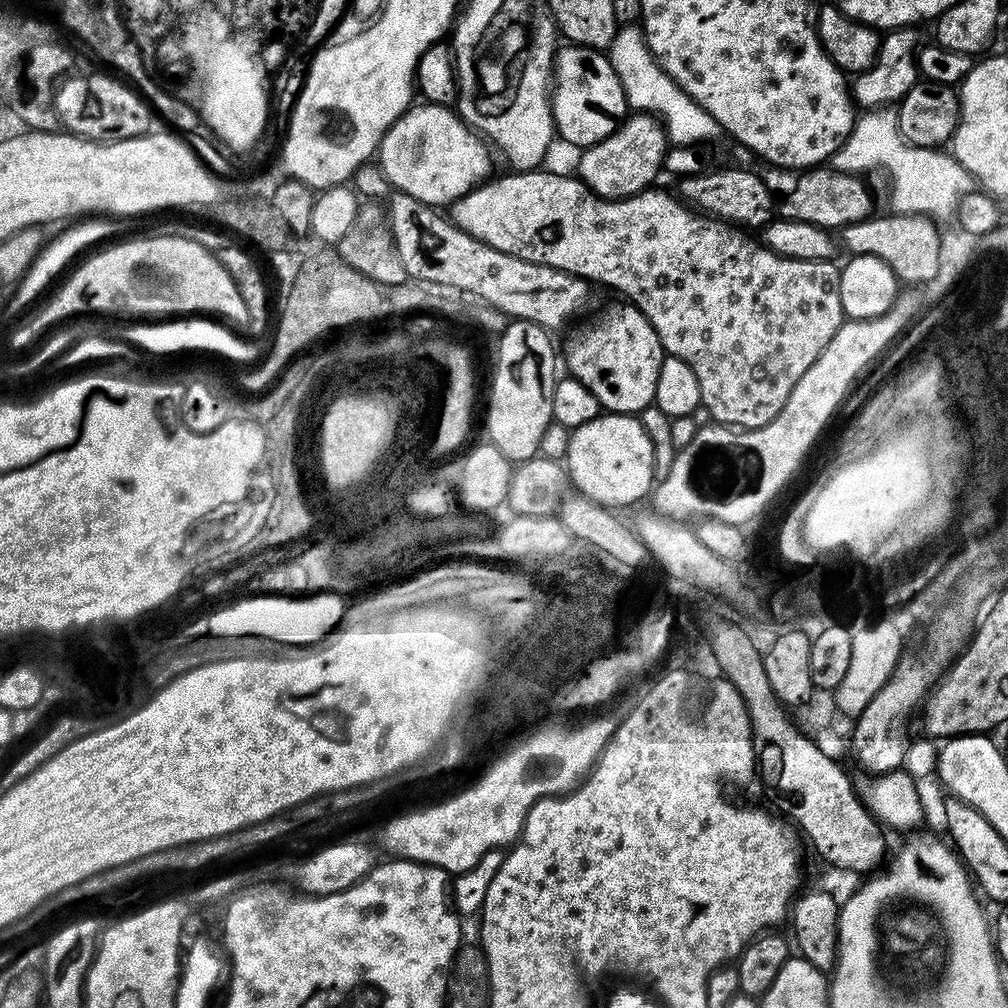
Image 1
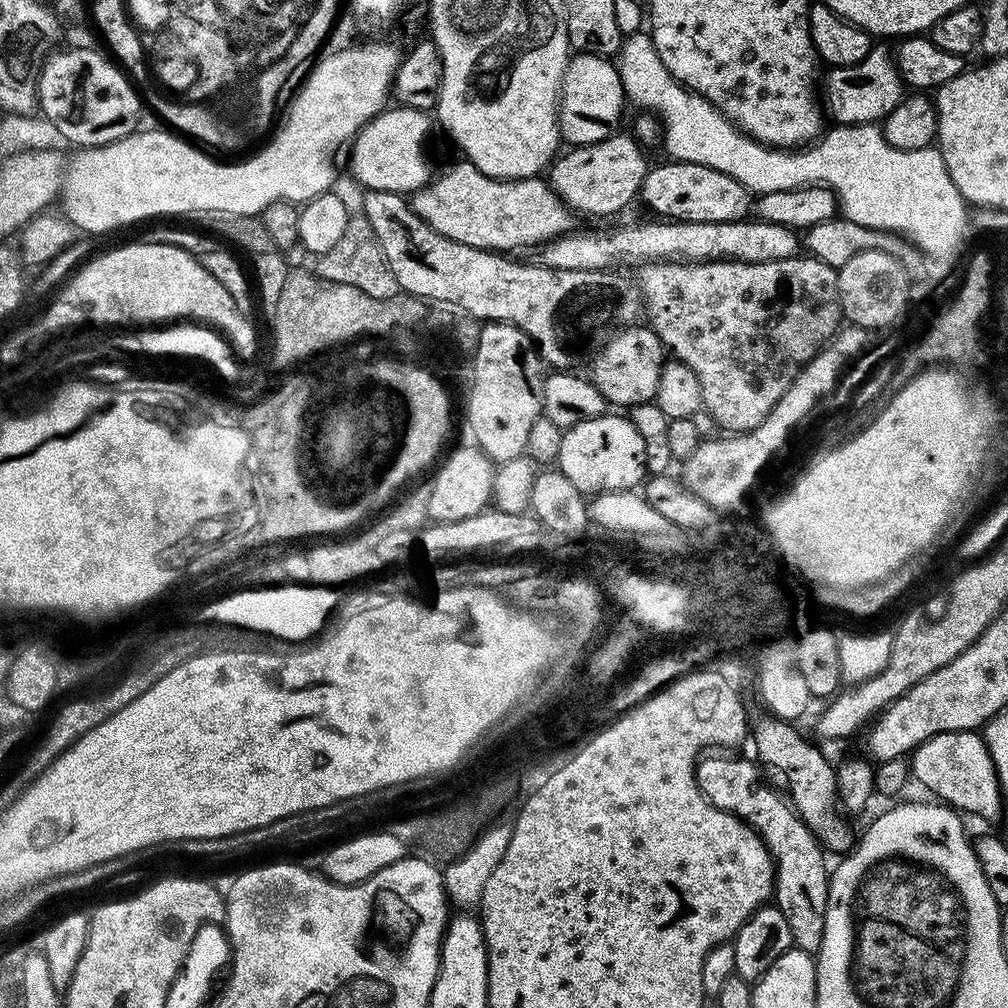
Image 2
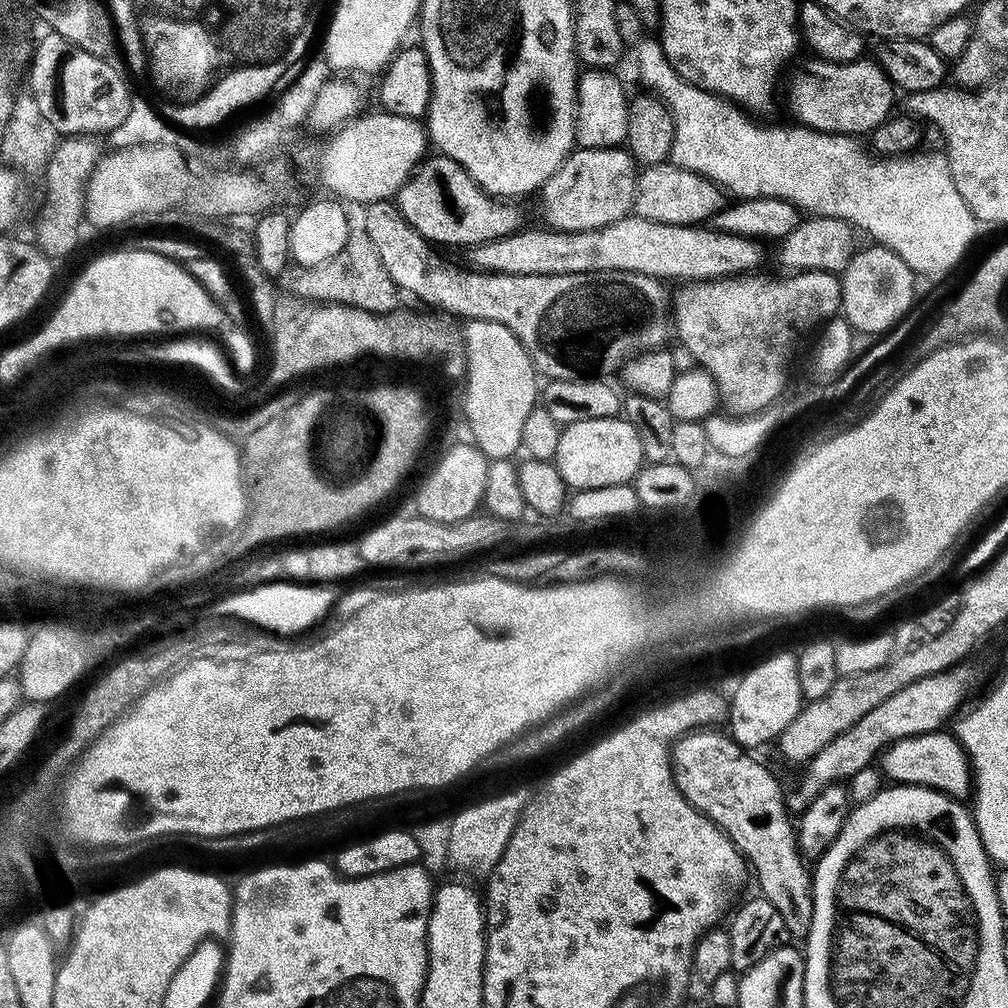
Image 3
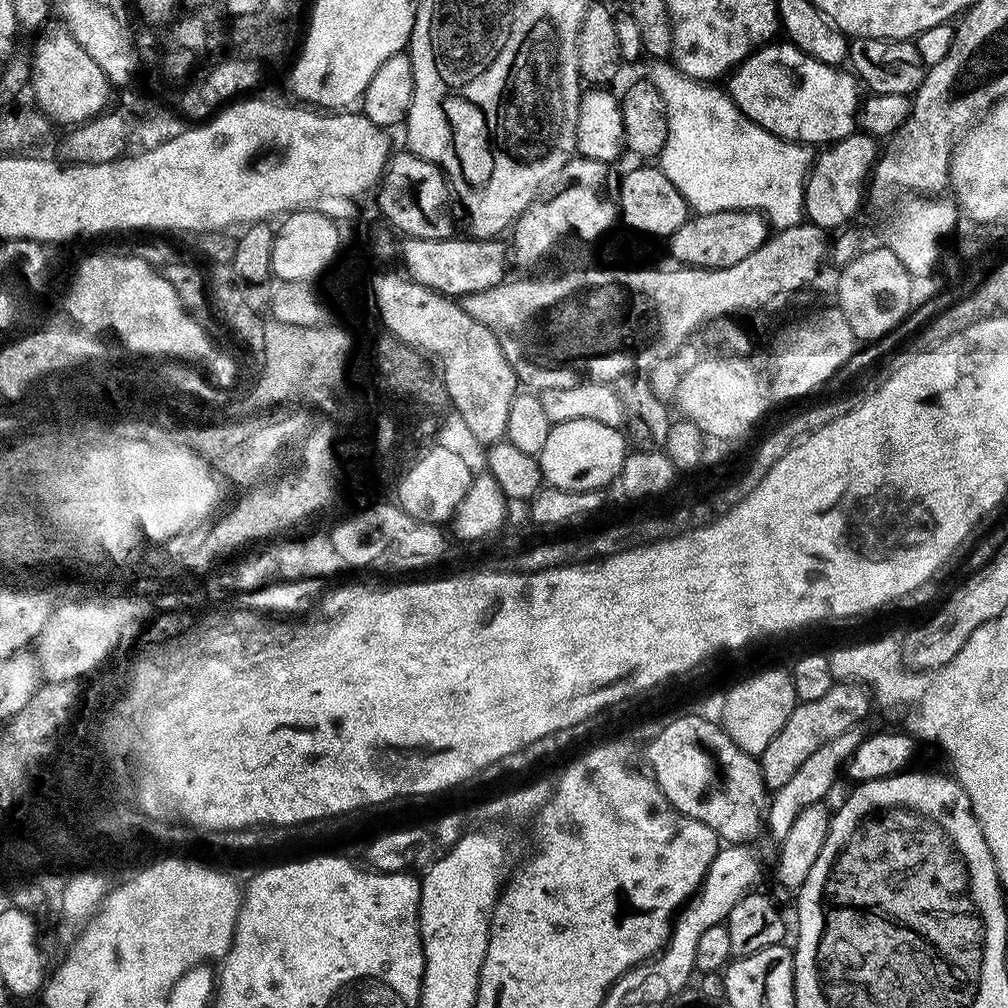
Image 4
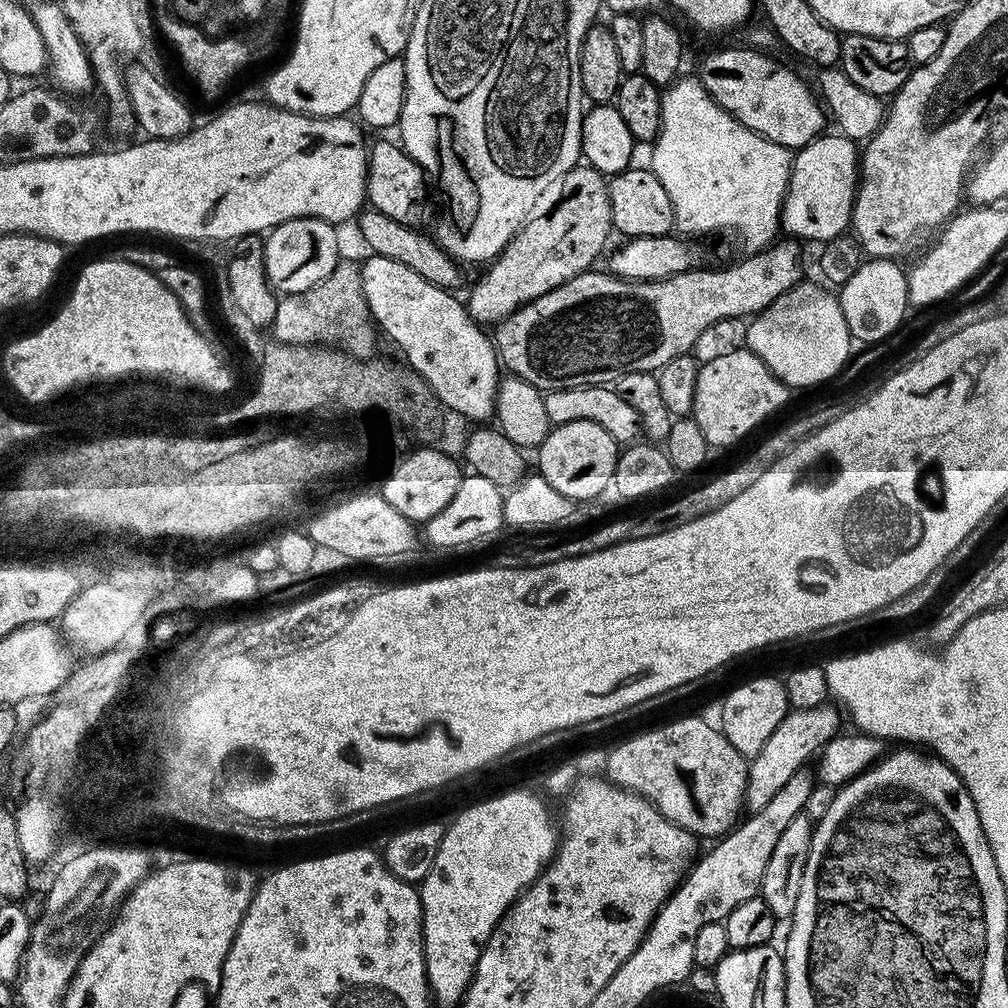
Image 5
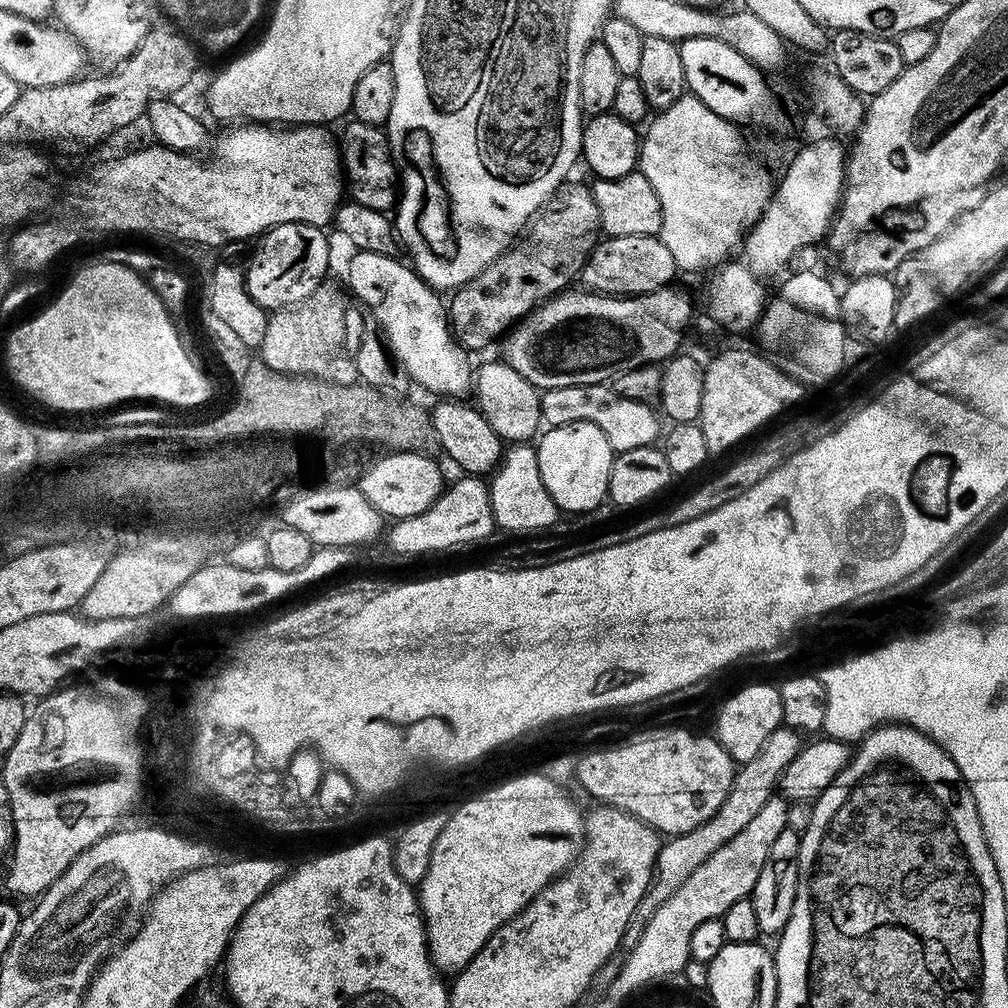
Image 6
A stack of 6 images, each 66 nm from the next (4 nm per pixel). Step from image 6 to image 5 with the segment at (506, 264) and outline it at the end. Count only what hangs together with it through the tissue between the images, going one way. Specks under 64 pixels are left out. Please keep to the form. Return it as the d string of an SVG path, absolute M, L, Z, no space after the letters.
M577 166L572 168L562 178L550 182L542 194L538 194L538 202L534 202L532 212L527 220L520 225L513 240L508 247L491 261L488 273L472 288L472 293L466 299L466 307L469 316L480 326L495 326L501 320L523 304L529 304L534 298L570 282L578 274L589 271L592 264L600 256L608 235L613 235L612 211L610 210L610 198L608 197L608 180L604 173L595 168Z

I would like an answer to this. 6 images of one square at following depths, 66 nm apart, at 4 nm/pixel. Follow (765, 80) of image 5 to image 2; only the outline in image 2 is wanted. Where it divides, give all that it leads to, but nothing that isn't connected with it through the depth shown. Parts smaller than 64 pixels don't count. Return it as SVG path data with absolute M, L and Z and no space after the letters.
M880 46L873 48L866 54L866 58L862 58L862 62L858 62L854 66L846 66L845 68L832 68L829 76L822 80L822 100L828 103L827 115L833 116L837 125L842 124L876 124L883 121L885 116L890 114L890 110L894 110L894 106L898 106L900 101L906 95L906 85L901 77L899 68L891 51Z

